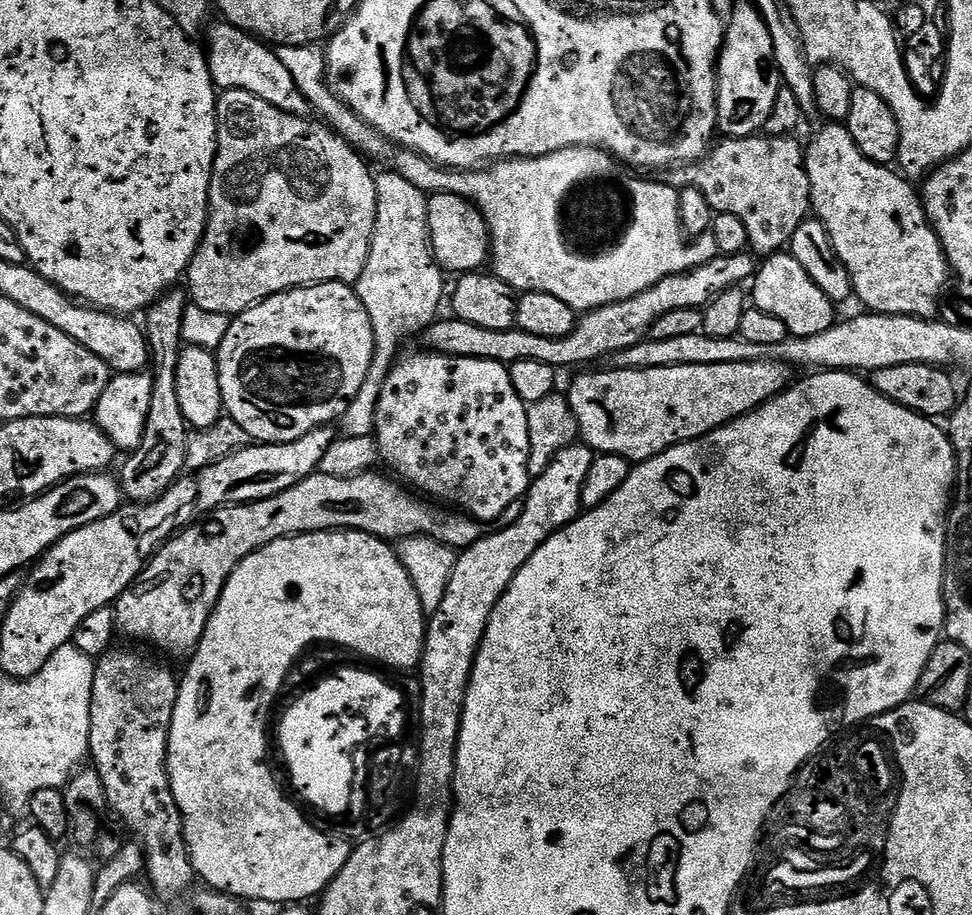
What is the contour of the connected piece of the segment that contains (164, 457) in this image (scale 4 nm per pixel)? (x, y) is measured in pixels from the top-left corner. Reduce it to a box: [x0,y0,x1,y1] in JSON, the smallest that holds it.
[118,290,190,503]

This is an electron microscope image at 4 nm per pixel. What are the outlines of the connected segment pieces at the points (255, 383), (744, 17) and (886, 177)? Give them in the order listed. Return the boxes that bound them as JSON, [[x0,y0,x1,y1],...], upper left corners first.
[[215,282,374,444],[716,3,782,140],[804,122,950,317]]

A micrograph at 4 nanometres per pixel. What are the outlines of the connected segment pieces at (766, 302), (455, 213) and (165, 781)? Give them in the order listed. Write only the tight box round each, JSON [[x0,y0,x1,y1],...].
[[750,254,837,336],[428,192,492,274],[90,650,194,894]]

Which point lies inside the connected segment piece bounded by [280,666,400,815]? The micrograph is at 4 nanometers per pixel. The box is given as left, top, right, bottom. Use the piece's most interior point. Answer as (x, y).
(316, 733)

